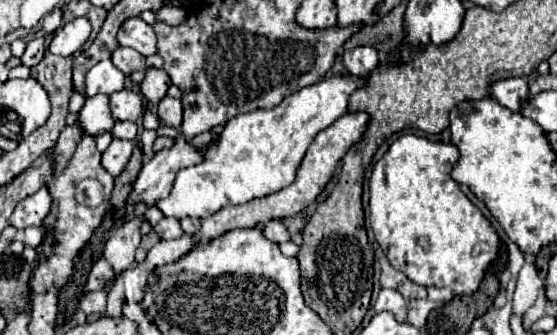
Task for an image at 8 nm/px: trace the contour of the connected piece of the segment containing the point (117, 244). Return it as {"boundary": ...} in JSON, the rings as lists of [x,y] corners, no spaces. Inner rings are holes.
{"boundary":[[[136,202],[134,216],[130,220],[120,222],[106,242],[104,258],[114,266],[116,274],[122,274],[134,264],[134,250],[140,244],[140,226],[146,210],[148,206],[144,202]]]}

